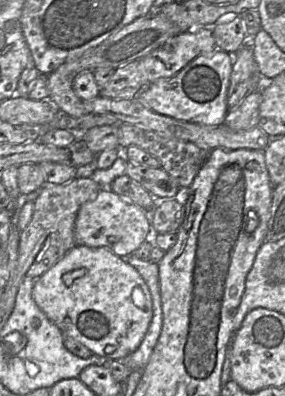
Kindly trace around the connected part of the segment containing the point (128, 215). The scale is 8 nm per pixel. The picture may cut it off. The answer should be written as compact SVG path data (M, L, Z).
M102 188L94 199L84 203L79 209L74 235L76 245L106 247L126 259L133 255L143 242L152 240L153 231L149 213L109 188Z

